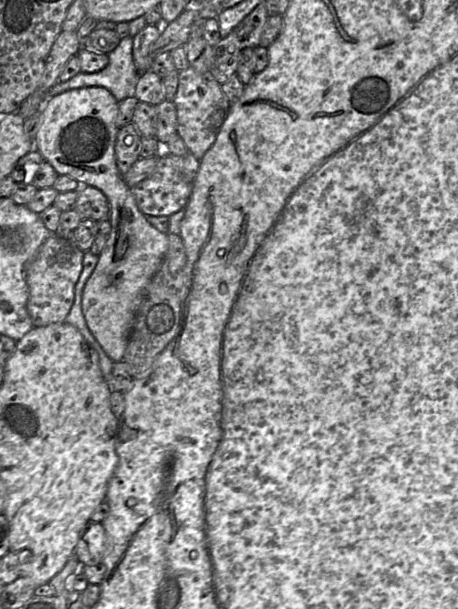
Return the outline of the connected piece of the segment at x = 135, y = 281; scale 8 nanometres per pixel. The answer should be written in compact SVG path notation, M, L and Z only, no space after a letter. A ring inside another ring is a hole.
M100 86L70 89L49 97L41 109L41 124L34 139L34 148L59 175L68 175L81 186L95 187L108 199L111 232L84 286L82 312L91 333L113 362L123 361L136 313L168 248L168 235L149 223L117 167L118 103Z

